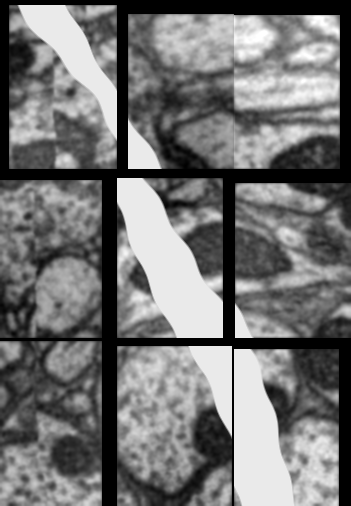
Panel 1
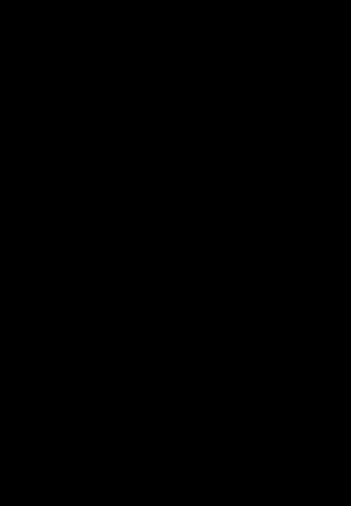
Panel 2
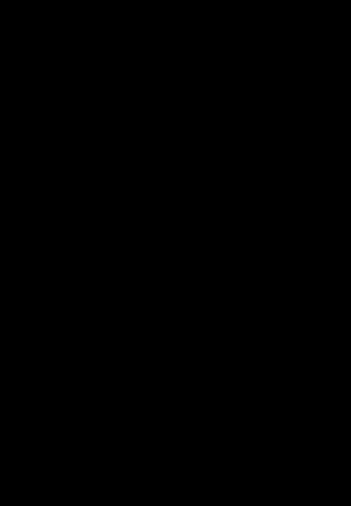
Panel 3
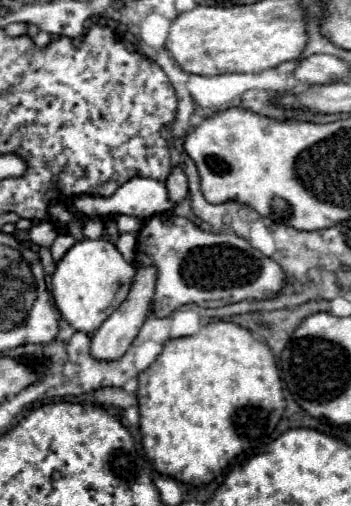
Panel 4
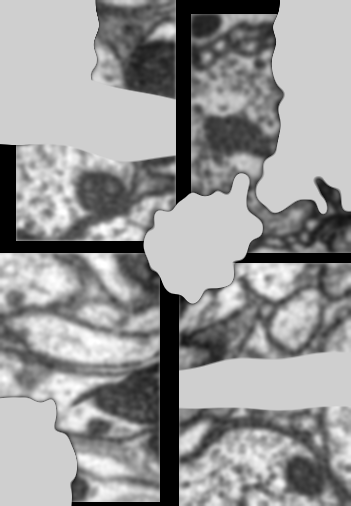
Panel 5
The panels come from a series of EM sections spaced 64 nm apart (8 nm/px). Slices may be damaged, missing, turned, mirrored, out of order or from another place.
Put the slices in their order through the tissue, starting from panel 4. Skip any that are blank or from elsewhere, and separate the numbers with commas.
4, 5, 1

